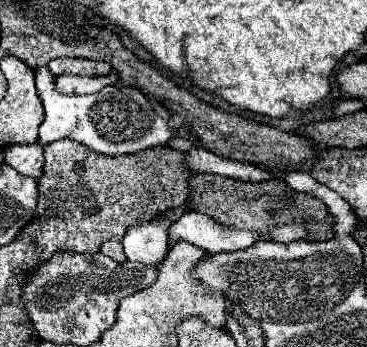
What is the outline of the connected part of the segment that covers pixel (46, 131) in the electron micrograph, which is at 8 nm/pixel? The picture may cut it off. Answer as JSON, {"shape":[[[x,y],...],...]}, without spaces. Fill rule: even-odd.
{"shape":[[[47,67],[37,69],[37,91],[43,97],[45,121],[39,127],[39,141],[43,145],[57,139],[73,139],[97,153],[115,153],[115,147],[123,153],[133,153],[147,147],[161,147],[173,137],[167,121],[161,119],[151,101],[137,89],[123,85],[109,85],[103,91],[91,95],[63,95],[55,91],[55,77]],[[115,137],[121,137],[115,143]]]}

